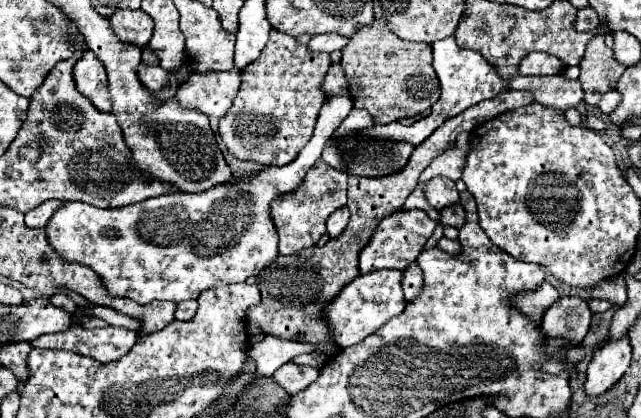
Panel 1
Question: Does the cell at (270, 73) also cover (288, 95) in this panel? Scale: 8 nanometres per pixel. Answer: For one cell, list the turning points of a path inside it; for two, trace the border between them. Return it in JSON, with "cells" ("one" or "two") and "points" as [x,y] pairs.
{"cells":"one","points":[[273,89]]}

